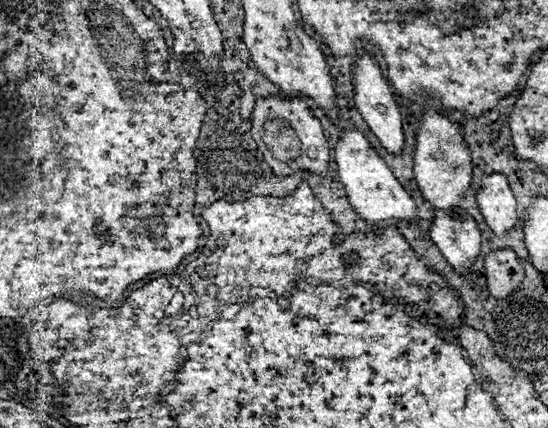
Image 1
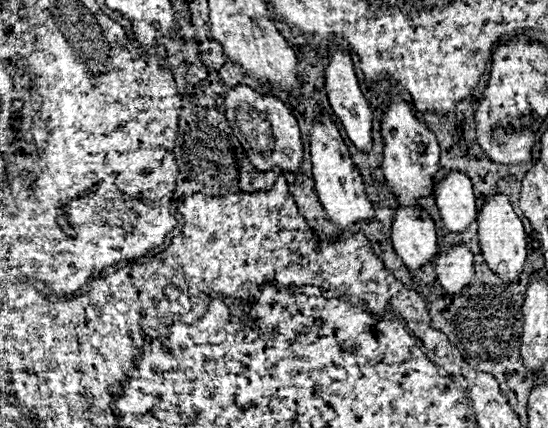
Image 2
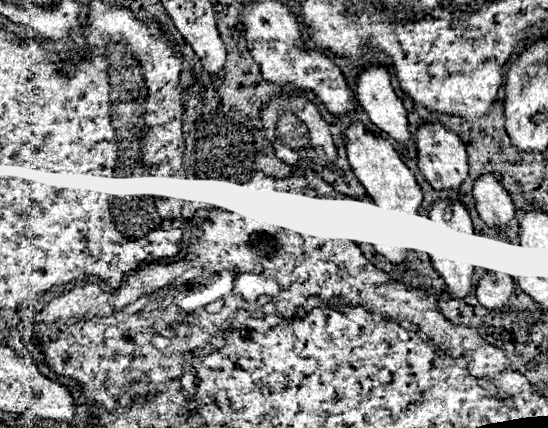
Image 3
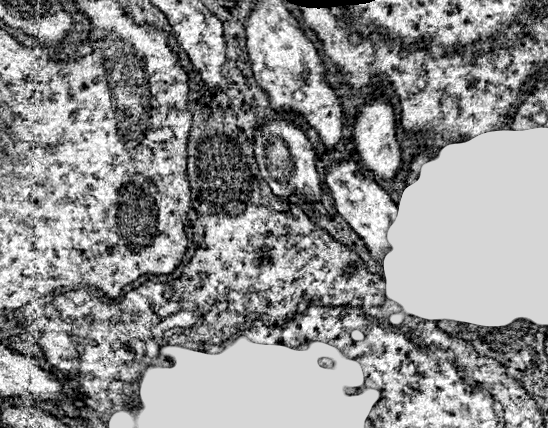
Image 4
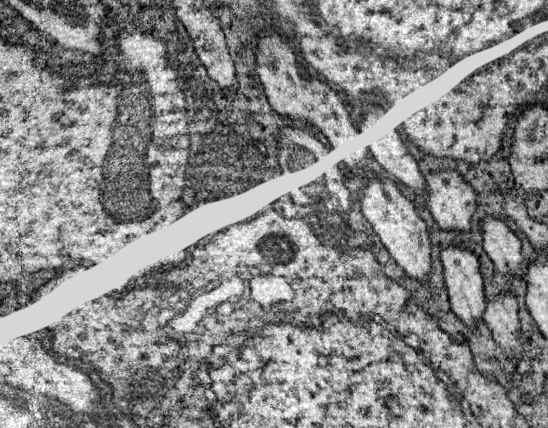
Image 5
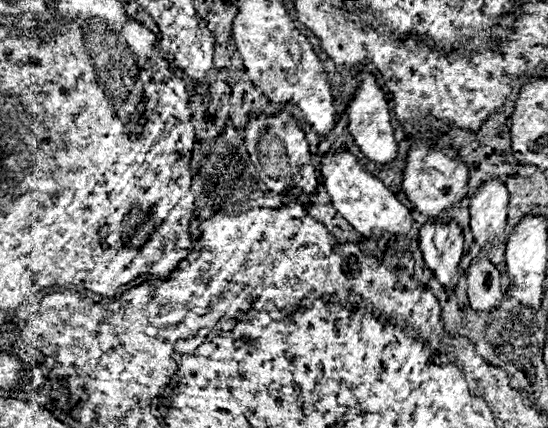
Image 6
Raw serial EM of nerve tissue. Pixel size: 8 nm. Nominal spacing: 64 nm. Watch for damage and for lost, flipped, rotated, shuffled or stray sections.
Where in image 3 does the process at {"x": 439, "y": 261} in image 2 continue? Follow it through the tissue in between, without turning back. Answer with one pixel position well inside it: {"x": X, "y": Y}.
{"x": 494, "y": 291}

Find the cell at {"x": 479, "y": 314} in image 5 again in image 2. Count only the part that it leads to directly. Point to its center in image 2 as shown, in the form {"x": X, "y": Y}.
{"x": 414, "y": 237}

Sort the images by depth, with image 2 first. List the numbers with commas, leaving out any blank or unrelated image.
2, 1, 6, 4, 3, 5

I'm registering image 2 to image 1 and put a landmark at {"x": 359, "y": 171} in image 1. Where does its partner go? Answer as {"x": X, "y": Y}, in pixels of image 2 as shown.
{"x": 332, "y": 178}

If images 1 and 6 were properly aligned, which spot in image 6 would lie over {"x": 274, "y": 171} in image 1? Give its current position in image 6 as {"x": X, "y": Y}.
{"x": 265, "y": 180}

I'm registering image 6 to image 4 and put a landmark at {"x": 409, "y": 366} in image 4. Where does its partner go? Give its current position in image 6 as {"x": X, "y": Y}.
{"x": 417, "y": 381}

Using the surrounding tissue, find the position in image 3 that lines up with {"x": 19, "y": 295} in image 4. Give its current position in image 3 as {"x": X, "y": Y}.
{"x": 15, "y": 293}

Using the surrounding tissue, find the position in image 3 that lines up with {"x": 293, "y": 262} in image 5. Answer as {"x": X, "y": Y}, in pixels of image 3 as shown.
{"x": 281, "y": 258}

